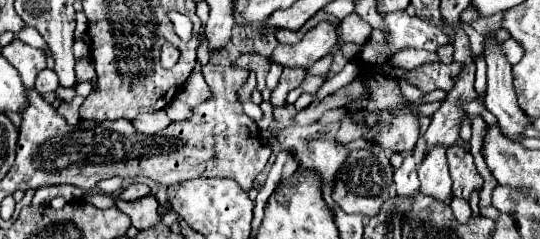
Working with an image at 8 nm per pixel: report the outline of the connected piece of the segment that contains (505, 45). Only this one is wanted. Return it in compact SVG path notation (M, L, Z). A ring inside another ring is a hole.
M508 38L506 42L502 42L500 48L502 48L502 54L506 56L506 60L510 64L516 64L522 58L522 46L516 40L512 40L512 38Z

